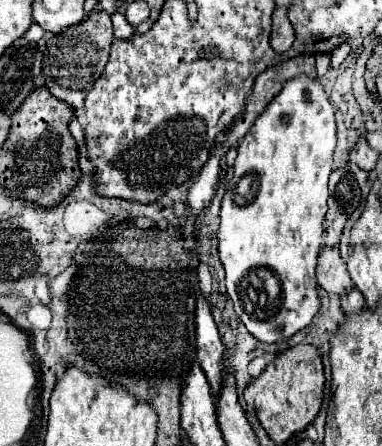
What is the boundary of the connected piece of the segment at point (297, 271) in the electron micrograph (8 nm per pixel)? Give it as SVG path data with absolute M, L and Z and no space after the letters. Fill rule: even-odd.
M297 76L287 80L283 84L281 92L267 104L259 120L249 128L249 132L243 136L243 140L237 146L237 158L233 164L233 178L229 180L229 186L225 190L225 198L221 202L221 226L217 230L217 240L219 240L219 258L225 266L225 284L227 284L227 294L233 300L235 312L239 320L245 324L245 328L261 342L279 342L281 338L289 338L301 328L309 326L313 316L319 310L319 298L317 298L317 280L315 280L315 268L317 268L317 258L321 254L321 242L323 242L323 232L325 232L325 214L327 214L327 182L331 174L331 164L333 164L333 152L337 144L337 128L335 124L334 109L331 102L319 84L317 78L311 76Z

